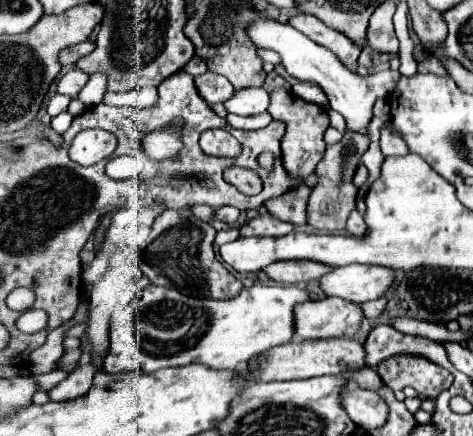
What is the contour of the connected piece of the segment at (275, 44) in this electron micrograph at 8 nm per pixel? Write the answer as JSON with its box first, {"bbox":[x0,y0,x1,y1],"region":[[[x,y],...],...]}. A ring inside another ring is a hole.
{"bbox":[249,20,399,136],"region":[[[257,20],[249,28],[249,36],[257,48],[275,50],[281,56],[285,70],[293,78],[321,86],[329,98],[331,108],[337,110],[345,118],[349,132],[369,136],[367,128],[373,118],[371,110],[373,110],[375,100],[379,96],[387,96],[387,92],[391,92],[391,88],[395,88],[395,80],[399,80],[399,72],[393,72],[393,70],[383,70],[383,72],[373,72],[369,76],[361,76],[361,74],[355,74],[355,72],[343,68],[343,64],[331,50],[315,44],[305,34],[295,30],[291,24],[281,24],[275,20]]]}

